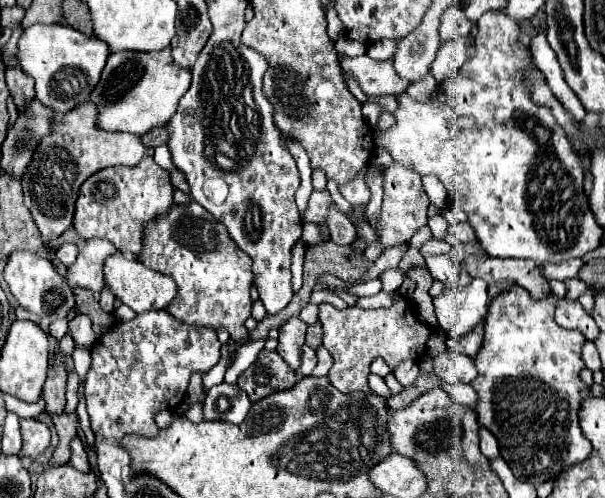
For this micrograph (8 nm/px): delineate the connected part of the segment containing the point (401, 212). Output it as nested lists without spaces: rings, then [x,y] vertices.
[[[392,166],[384,172],[384,200],[382,200],[382,212],[380,212],[380,244],[378,246],[366,246],[366,258],[374,260],[380,256],[380,246],[396,246],[402,244],[404,240],[410,240],[418,228],[426,226],[426,210],[428,210],[428,194],[422,186],[422,174],[416,174],[414,170],[404,170],[404,166]]]

